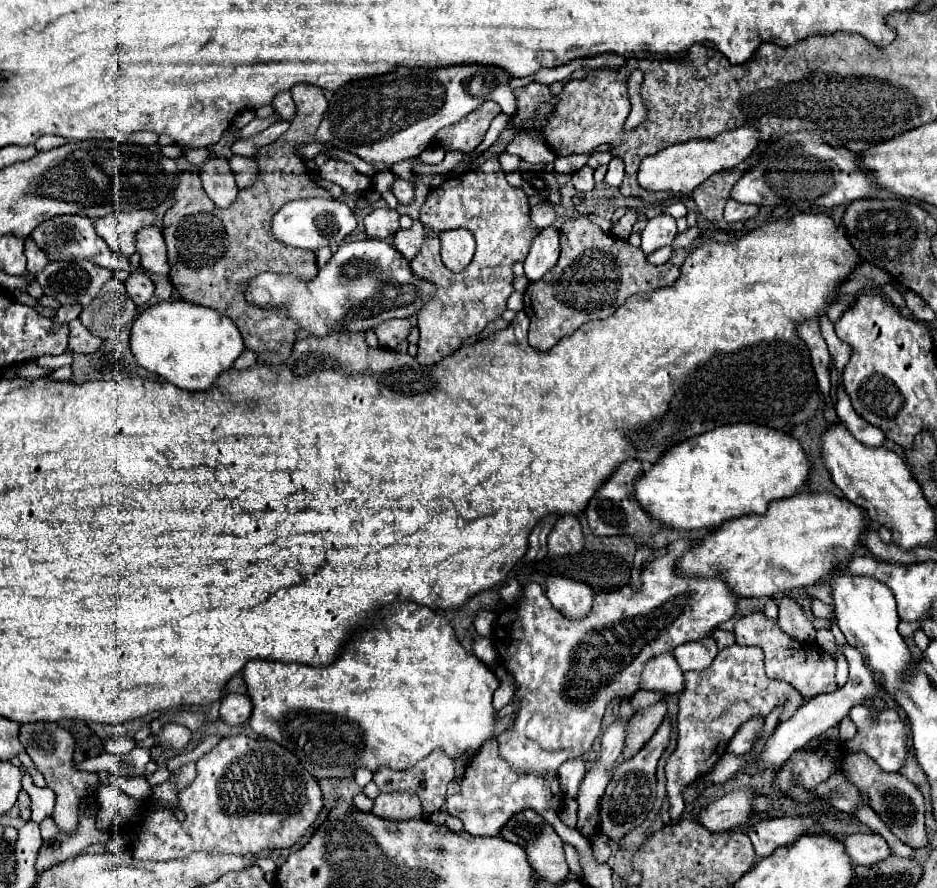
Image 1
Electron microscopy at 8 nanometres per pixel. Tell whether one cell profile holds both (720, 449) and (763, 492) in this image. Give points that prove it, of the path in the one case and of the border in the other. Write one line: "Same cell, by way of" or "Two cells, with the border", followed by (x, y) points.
Same cell, by way of (729, 480), (767, 486)

